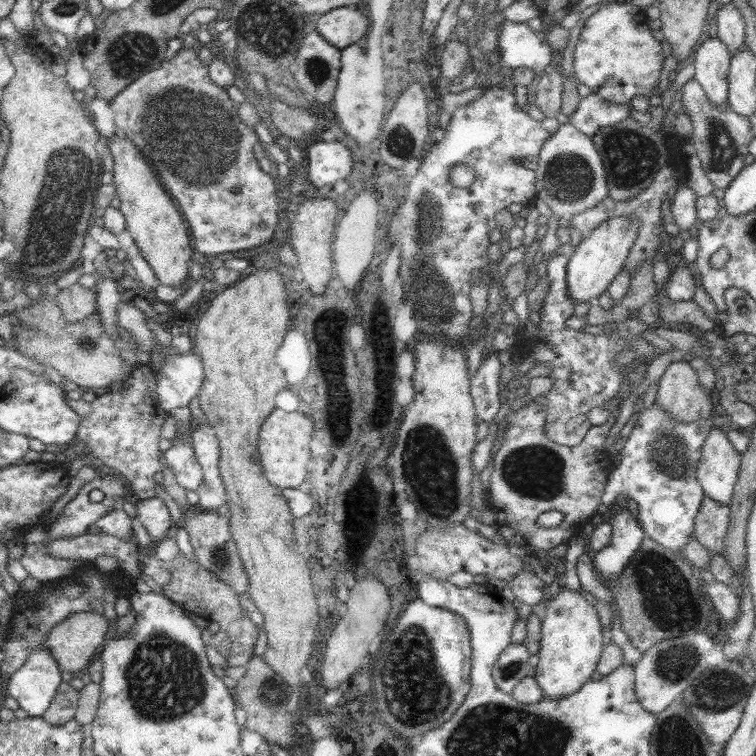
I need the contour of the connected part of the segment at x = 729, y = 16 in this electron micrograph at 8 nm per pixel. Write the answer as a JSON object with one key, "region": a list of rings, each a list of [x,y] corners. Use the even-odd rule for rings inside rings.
{"region":[[[731,2],[718,6],[716,12],[717,38],[726,46],[732,57],[741,52],[745,44],[744,18]]]}

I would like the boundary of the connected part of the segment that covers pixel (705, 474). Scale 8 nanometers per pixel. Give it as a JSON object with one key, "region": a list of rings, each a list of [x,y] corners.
{"region":[[[712,427],[702,445],[702,455],[696,469],[704,494],[719,503],[729,505],[740,465],[741,453],[732,446],[722,429]]]}

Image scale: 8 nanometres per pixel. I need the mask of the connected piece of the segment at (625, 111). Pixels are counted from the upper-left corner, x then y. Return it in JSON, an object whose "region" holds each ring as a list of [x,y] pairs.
{"region":[[[590,93],[581,98],[579,107],[572,116],[568,117],[568,123],[582,131],[586,136],[592,137],[598,130],[626,120],[629,116],[629,109],[622,104],[606,102],[600,96]]]}

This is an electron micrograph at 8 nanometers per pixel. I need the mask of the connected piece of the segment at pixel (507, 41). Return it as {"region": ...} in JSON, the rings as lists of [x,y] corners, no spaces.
{"region":[[[504,20],[500,28],[499,48],[504,66],[511,70],[524,66],[536,72],[537,76],[547,71],[552,62],[552,48],[543,31],[532,32],[528,24]]]}

